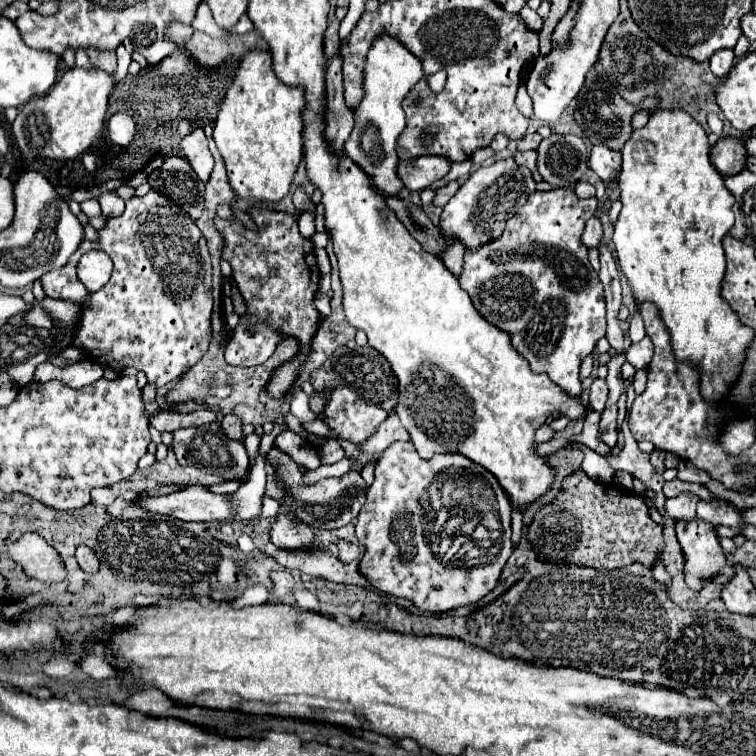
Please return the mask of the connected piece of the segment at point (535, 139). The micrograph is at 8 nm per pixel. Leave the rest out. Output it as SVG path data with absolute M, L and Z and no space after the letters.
M531 133L531 135L525 135L517 141L517 151L529 151L529 149L535 149L539 143L541 143L541 135L539 133Z

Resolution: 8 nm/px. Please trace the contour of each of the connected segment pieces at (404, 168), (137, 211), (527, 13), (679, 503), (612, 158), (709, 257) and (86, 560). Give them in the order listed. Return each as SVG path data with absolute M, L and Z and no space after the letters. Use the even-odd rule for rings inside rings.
M439 155L415 157L415 161L399 161L399 177L409 191L423 191L427 185L443 179L449 173L451 161Z
M153 189L143 197L133 197L127 201L125 213L107 221L107 227L99 231L99 241L83 241L79 249L71 255L71 261L63 269L55 269L41 277L43 291L49 297L75 299L83 305L81 323L73 345L83 349L85 355L105 367L121 371L125 367L135 367L143 371L149 383L163 387L179 375L187 373L209 349L211 343L211 259L207 253L207 243L193 219L179 209L165 195ZM87 251L105 251L113 261L113 273L107 285L97 293L87 293L85 285L77 277L77 263Z
M527 5L519 11L519 15L521 15L521 19L525 21L525 27L527 27L529 31L537 31L537 29L541 29L543 19L541 19L533 9L529 9Z
M681 493L677 497L671 497L665 501L665 513L673 521L691 521L695 519L695 507L697 507L697 495Z
M595 145L589 157L589 167L605 181L609 183L613 171L621 165L621 153L607 149L605 145Z
M659 109L655 113L651 113L649 123L641 129L635 129L631 139L625 143L623 147L623 169L621 169L621 177L619 177L619 199L621 199L621 215L617 219L615 225L615 233L613 233L613 243L617 249L617 257L621 263L621 271L625 273L625 277L629 279L633 297L643 301L651 301L657 305L657 309L661 311L661 319L667 325L667 329L671 331L671 345L675 351L675 357L681 361L691 361L695 365L699 365L699 369L705 373L701 377L701 387L703 387L703 397L709 405L717 405L717 401L725 395L725 391L729 389L729 383L739 375L739 365L743 361L743 353L749 347L751 339L753 339L753 329L745 327L739 317L733 313L733 309L719 297L719 289L721 289L721 281L725 275L725 253L723 253L723 245L721 239L723 235L727 235L727 231L733 225L733 195L731 191L725 187L723 175L713 167L713 163L709 161L709 141L707 141L707 133L705 129L683 109Z
M79 545L79 547L77 547L75 557L77 557L77 563L79 563L79 567L81 567L83 571L95 573L95 571L99 569L99 559L97 559L97 555L95 555L89 547L85 547L85 545Z

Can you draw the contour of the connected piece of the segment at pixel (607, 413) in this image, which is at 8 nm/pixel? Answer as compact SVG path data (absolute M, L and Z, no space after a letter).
M613 355L613 359L609 361L609 375L607 375L607 386L609 395L605 405L605 411L601 415L601 423L599 423L599 431L601 431L601 441L605 441L609 447L615 447L617 443L617 435L619 435L619 427L627 416L626 407L626 389L621 379L621 365L625 363L625 355Z

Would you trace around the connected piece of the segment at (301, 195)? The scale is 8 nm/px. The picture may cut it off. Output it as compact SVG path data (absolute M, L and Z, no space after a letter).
M297 187L295 193L293 193L293 205L297 207L297 211L315 209L315 205L309 205L309 197L307 197L307 193L305 193L301 187Z

